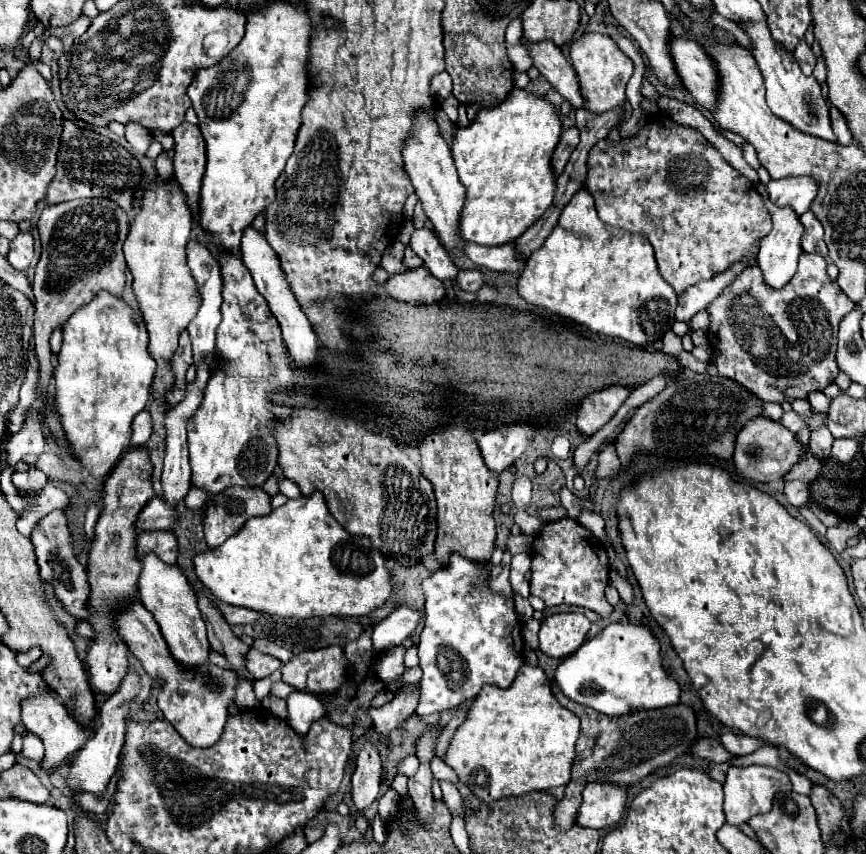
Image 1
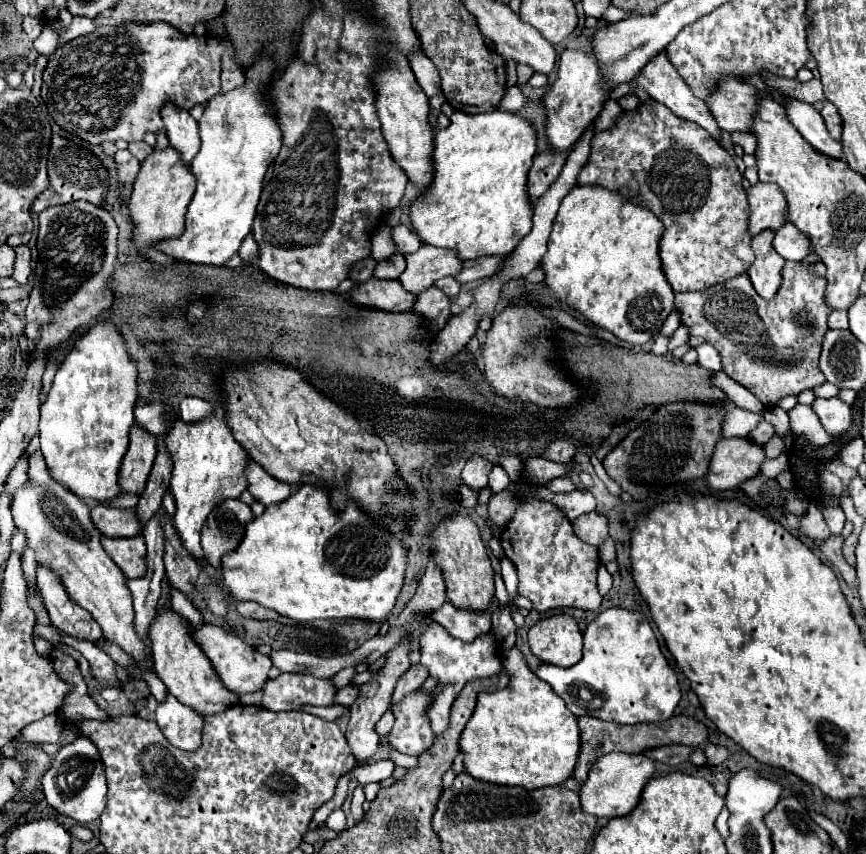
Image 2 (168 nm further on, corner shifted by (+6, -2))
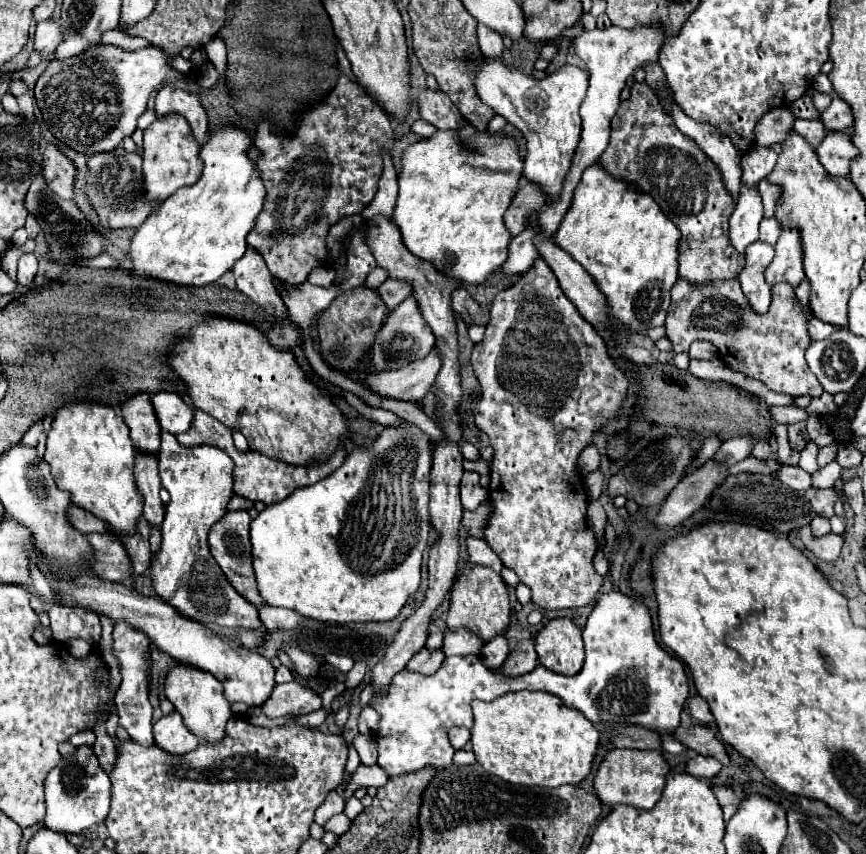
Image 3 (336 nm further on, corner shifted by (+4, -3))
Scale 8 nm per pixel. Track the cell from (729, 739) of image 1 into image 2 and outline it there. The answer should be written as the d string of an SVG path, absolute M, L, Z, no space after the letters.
M708 744L704 748L704 756L706 756L706 766L714 768L714 766L720 766L728 758L728 750L724 750L724 746Z

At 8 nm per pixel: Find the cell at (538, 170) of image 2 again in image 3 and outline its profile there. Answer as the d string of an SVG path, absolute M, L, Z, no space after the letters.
M522 179L520 187L516 191L516 197L504 215L504 223L510 229L510 233L518 235L526 227L528 217L534 211L540 211L546 203L548 203L548 199L546 199L546 195L542 195L542 189L536 183Z

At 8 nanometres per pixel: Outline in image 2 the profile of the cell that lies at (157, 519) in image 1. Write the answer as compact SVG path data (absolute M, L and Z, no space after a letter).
M96 504L90 510L90 518L104 536L136 536L140 534L140 522L136 522L136 514L132 510L108 508L104 504Z

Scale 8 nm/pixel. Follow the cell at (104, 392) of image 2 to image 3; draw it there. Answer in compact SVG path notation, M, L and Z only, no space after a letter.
M74 401L70 405L60 405L54 411L44 453L56 485L72 493L74 505L106 521L114 535L132 533L136 519L142 513L142 495L136 491L132 477L134 447L128 431L122 415L116 415L110 405Z

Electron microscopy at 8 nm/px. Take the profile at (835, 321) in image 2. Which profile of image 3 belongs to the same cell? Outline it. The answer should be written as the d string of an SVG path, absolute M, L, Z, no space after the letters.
M816 317L810 319L810 337L812 337L812 339L826 339L830 333L834 333L834 331L838 331L838 329L842 329L842 327L824 323L824 321L816 319Z

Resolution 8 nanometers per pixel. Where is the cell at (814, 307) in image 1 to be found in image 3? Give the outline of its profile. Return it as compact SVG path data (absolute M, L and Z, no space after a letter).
M678 279L672 287L672 303L666 317L666 337L674 345L674 353L688 351L692 341L706 339L718 347L720 359L736 373L762 381L776 393L822 395L822 385L810 371L804 353L812 339L808 335L808 321L812 317L810 305L802 305L788 283L772 287L772 305L766 315L754 313L738 279L710 281L692 285Z

